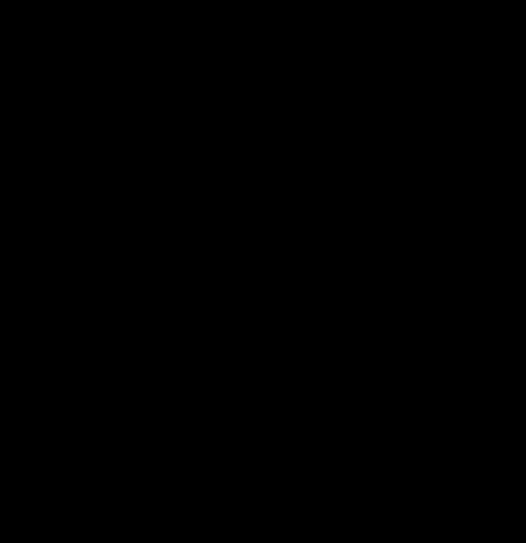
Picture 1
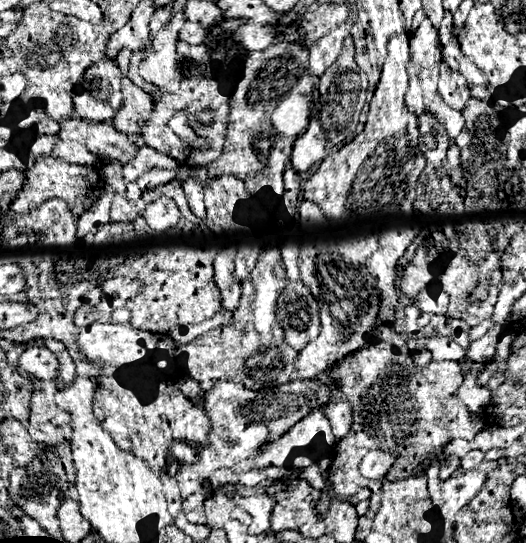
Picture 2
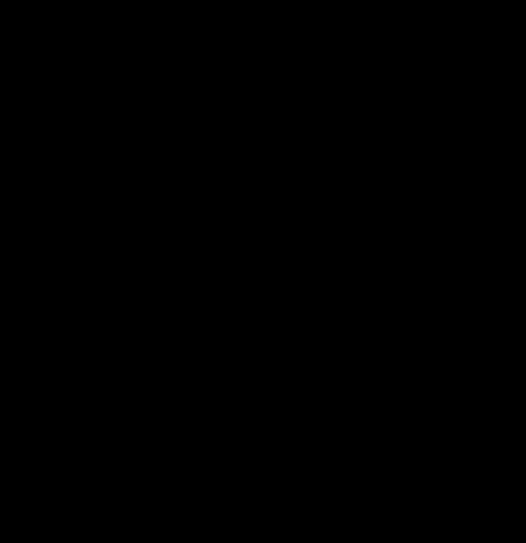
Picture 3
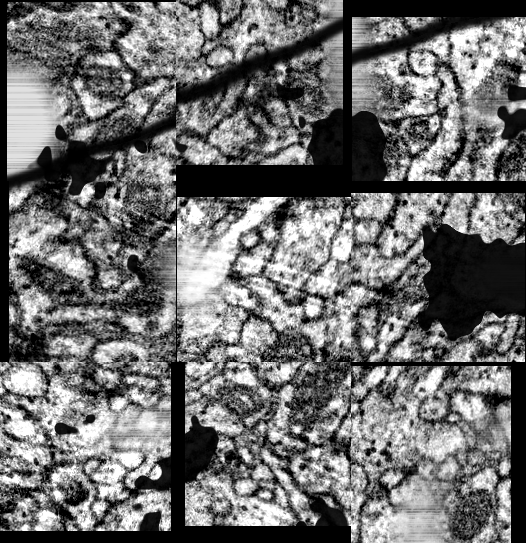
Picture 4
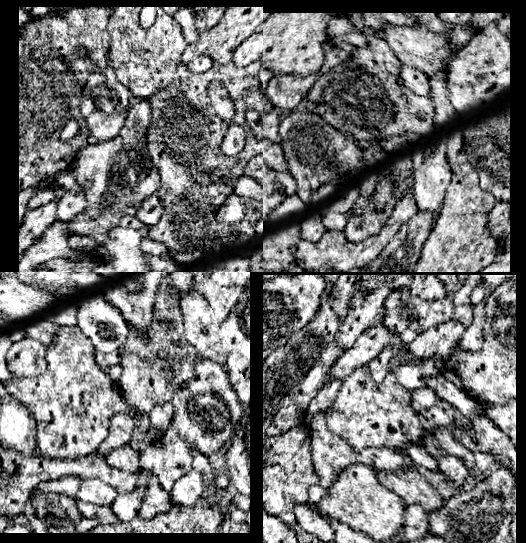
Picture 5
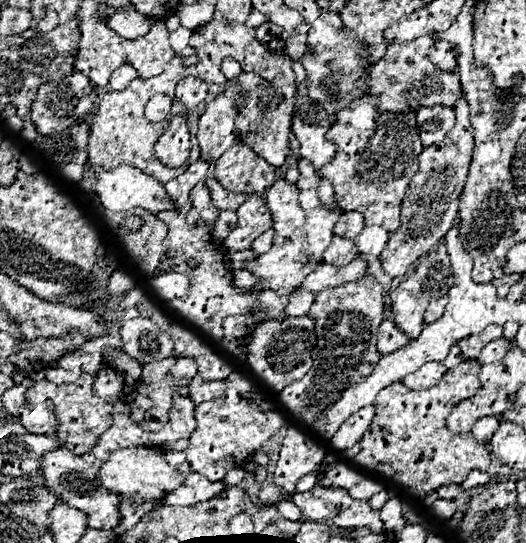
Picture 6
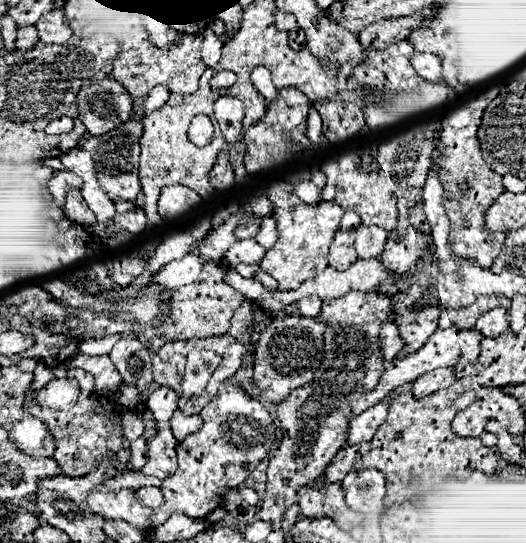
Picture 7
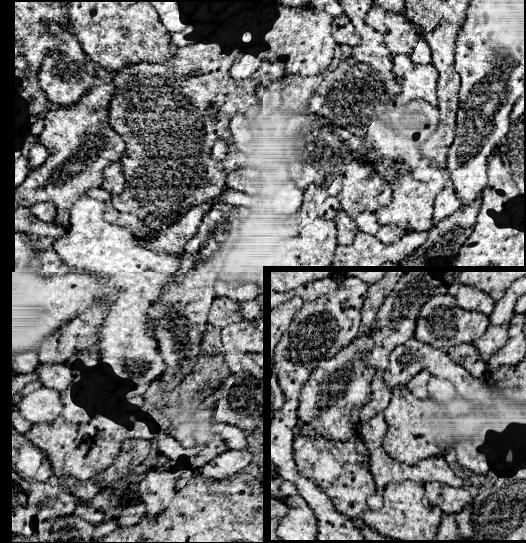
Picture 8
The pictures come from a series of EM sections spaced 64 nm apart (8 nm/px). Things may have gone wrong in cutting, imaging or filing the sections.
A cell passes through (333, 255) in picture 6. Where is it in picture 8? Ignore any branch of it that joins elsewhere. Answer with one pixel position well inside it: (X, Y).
(347, 229)

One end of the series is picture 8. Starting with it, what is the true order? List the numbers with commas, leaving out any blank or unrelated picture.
8, 5, 4, 7, 6, 2

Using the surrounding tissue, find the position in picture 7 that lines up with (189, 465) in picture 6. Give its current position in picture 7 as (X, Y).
(175, 506)

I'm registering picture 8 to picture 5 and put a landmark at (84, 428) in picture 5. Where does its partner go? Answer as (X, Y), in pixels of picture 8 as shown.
(98, 455)

